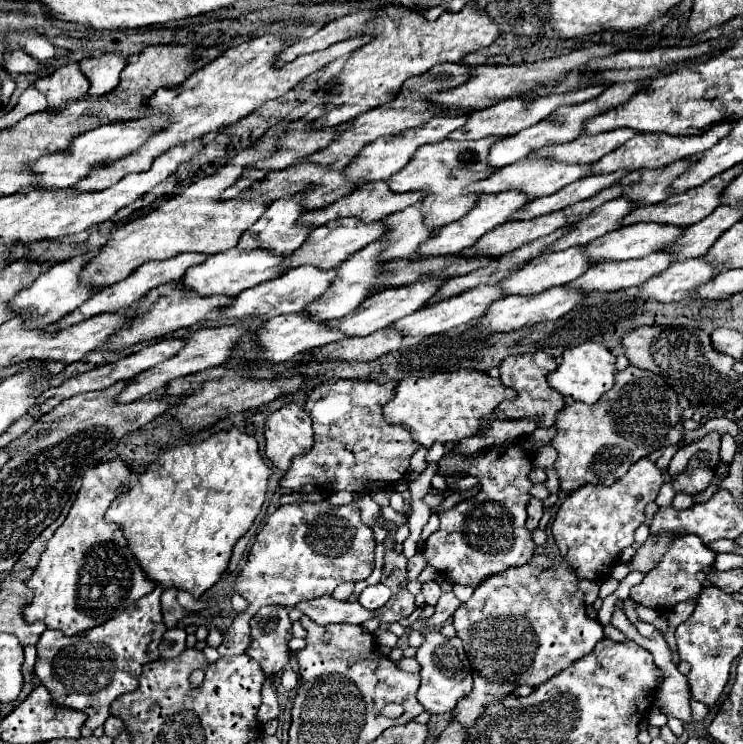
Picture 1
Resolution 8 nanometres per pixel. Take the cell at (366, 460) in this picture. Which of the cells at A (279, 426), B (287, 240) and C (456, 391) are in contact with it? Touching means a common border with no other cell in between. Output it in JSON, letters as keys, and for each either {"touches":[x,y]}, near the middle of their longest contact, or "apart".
{"A":{"touches":[313,439]},"B":"apart","C":{"touches":[398,424]}}

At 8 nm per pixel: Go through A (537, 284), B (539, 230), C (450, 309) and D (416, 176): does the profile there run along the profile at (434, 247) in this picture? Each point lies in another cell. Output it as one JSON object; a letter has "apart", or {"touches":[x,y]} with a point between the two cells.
{"A":"apart","B":{"touches":[482,235]},"C":"apart","D":{"touches":[460,217]}}

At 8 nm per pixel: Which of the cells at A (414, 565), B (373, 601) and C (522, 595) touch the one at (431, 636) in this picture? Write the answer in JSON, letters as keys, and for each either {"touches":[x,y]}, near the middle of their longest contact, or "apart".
{"A":"apart","B":"apart","C":{"touches":[471,671]}}

